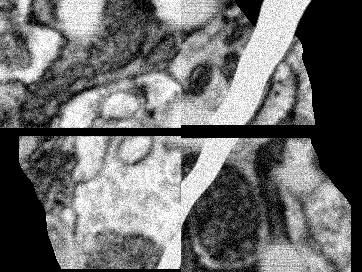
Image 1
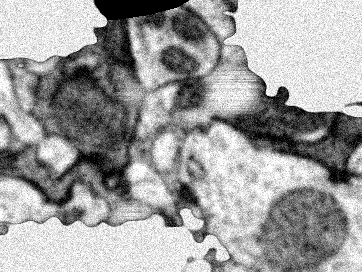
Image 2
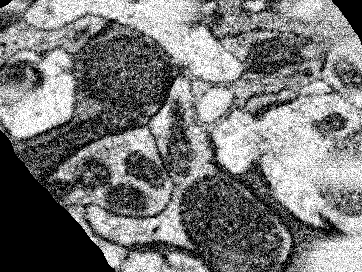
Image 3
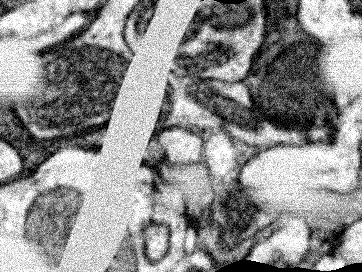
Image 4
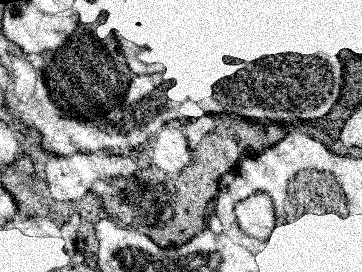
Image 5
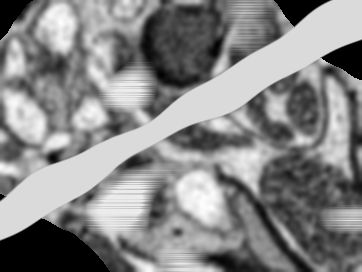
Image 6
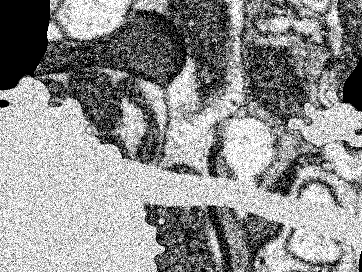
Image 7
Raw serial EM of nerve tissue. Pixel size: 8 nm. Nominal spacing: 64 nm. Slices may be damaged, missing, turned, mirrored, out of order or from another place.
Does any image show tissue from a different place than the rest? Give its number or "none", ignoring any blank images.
none

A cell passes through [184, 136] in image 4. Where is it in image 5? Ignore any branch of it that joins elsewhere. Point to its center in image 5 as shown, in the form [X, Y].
[200, 126]

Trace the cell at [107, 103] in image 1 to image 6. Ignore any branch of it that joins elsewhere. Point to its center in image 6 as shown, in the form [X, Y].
[196, 194]

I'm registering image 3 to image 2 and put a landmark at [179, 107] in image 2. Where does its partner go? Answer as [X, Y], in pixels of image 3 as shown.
[181, 144]

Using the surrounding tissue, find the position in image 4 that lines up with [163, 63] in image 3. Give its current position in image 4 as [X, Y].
[285, 126]

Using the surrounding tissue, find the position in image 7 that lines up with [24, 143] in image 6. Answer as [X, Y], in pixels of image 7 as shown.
[334, 3]

